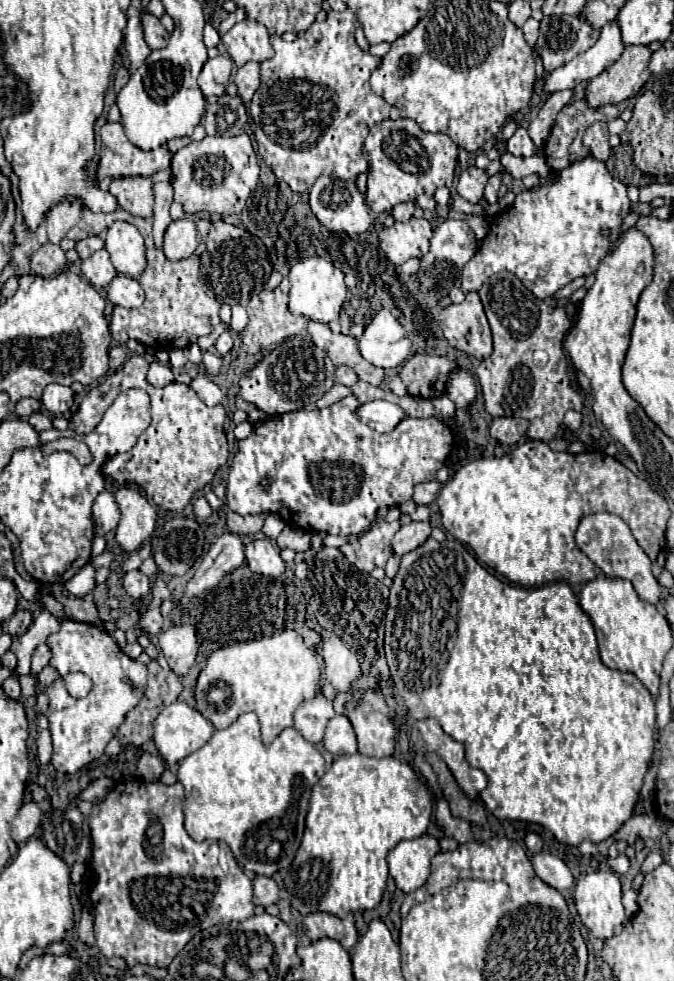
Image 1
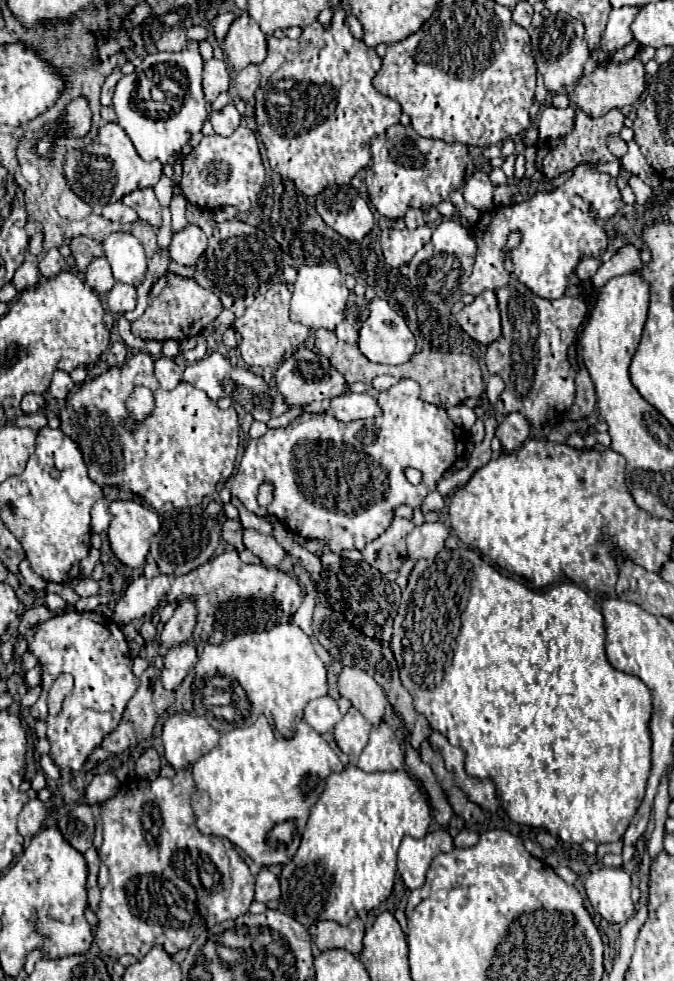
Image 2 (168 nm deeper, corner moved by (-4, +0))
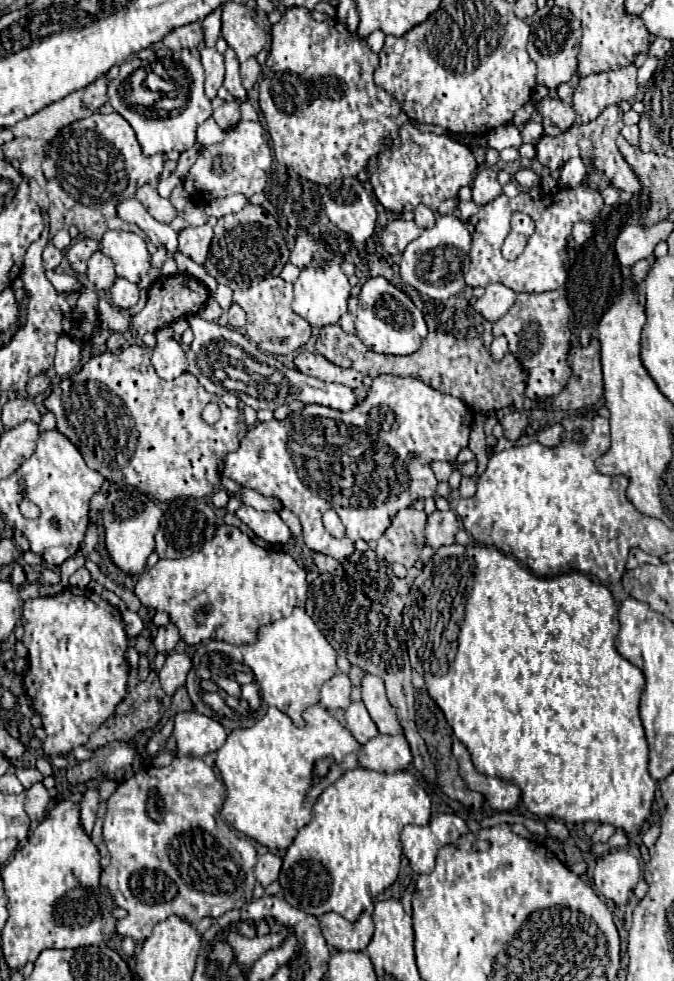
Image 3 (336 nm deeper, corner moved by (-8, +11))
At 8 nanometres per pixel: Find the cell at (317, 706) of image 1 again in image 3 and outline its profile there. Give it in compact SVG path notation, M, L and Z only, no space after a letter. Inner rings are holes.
M336 674L322 686L320 706L328 708L328 710L348 708L350 706L350 692L352 692L350 678L346 674Z

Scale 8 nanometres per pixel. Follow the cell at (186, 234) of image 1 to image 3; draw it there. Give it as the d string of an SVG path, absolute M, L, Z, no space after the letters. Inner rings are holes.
M204 224L204 226L188 226L180 232L178 242L180 242L180 252L188 258L192 258L196 264L204 264L208 250L210 250L210 242L212 242L212 226Z

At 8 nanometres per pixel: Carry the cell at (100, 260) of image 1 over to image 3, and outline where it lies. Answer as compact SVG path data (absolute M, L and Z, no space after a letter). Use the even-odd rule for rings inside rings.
M100 250L90 256L86 278L88 278L88 282L90 282L94 288L98 288L98 290L108 290L108 288L114 284L114 280L116 280L114 266L112 266L110 258L106 258Z

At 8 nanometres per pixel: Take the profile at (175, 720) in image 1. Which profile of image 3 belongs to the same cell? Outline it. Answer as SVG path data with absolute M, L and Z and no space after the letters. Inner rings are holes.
M180 712L174 722L178 752L188 756L206 756L226 742L226 730L220 722L198 712Z

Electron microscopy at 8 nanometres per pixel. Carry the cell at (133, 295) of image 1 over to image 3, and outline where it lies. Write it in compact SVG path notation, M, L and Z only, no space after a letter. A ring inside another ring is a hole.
M118 278L114 282L114 286L110 288L110 298L112 298L112 304L118 306L118 308L132 308L136 302L138 302L138 286L124 280L124 278Z

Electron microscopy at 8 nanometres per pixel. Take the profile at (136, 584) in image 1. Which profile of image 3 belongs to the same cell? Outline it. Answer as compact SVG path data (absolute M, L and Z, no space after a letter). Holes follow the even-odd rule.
M228 524L216 526L214 538L206 542L196 554L190 554L188 558L158 560L154 568L146 570L140 576L134 588L134 594L146 608L154 608L170 616L170 622L176 624L176 628L180 630L180 638L188 646L196 646L208 640L224 640L234 646L252 644L258 638L260 626L286 618L298 606L298 598L304 598L306 602L306 592L306 570L300 568L290 554L276 550L274 558L272 552L254 544L244 532L240 532L240 528Z

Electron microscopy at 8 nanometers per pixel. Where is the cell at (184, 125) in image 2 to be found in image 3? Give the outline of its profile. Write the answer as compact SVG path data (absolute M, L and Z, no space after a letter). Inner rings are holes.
M182 50L180 52L180 60L178 60L178 66L182 70L182 82L192 82L192 92L186 100L186 106L180 110L180 112L172 112L166 120L162 120L160 116L152 118L150 116L144 116L132 108L128 108L128 104L124 100L120 100L120 92L116 90L120 86L120 78L116 82L112 82L112 86L108 88L108 102L112 104L112 108L124 118L128 120L128 124L134 128L136 132L136 138L142 146L142 152L144 156L152 156L152 154L168 154L172 150L176 152L184 152L188 148L192 148L196 144L196 128L212 116L212 106L210 106L210 100L204 96L204 70L202 70L202 64L200 64L200 58L192 56L190 50Z

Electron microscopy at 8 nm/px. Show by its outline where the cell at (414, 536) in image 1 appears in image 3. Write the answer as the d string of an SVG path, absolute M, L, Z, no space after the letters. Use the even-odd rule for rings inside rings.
M436 510L432 516L428 516L426 544L432 548L450 546L454 542L454 536L458 530L460 530L460 520L452 510L448 510L448 512Z

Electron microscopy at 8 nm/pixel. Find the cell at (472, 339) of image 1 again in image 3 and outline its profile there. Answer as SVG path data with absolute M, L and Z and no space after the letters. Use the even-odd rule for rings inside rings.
M488 284L482 298L476 300L474 310L478 310L486 320L496 322L502 318L514 304L516 292L504 284Z

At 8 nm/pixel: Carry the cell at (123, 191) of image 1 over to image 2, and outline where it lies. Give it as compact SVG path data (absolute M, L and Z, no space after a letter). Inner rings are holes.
M152 187L136 189L136 191L128 193L128 195L124 195L122 203L128 205L128 207L132 207L142 221L150 223L152 227L160 227L160 223L162 223L160 209L162 209L162 207L160 207L160 203L158 203Z

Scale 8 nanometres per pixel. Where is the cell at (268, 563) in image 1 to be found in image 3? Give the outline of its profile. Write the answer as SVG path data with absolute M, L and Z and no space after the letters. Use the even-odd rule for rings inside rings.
M242 506L236 516L248 524L256 536L264 538L270 544L282 544L290 538L288 526L280 520L278 512L258 512L250 506Z

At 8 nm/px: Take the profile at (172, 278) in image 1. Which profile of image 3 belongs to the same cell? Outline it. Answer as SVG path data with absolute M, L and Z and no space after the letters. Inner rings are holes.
M174 274L174 276L158 278L148 290L148 302L144 310L132 318L132 328L138 332L138 336L144 336L146 332L156 332L160 328L168 328L180 318L190 318L198 314L198 310L206 304L206 300L208 300L206 286L192 276Z

